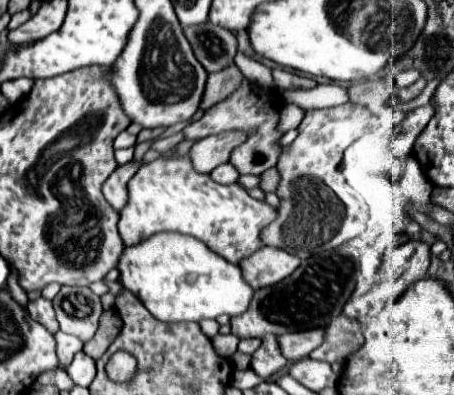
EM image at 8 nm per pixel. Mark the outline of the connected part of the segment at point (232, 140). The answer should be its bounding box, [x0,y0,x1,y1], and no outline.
[190,132,246,174]

